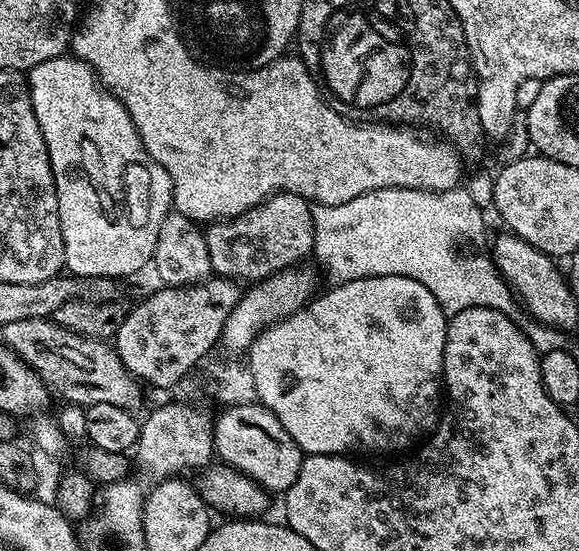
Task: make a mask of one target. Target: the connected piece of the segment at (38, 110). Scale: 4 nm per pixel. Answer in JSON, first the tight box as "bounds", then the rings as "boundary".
{"bounds":[28,55,172,279],"boundary":[[[63,55],[48,59],[28,71],[28,88],[40,135],[48,147],[48,159],[56,183],[60,211],[60,235],[64,239],[67,274],[83,279],[130,277],[154,260],[160,223],[172,212],[172,179],[156,159],[148,155],[132,123],[130,112],[98,80],[97,73],[79,57]]]}

